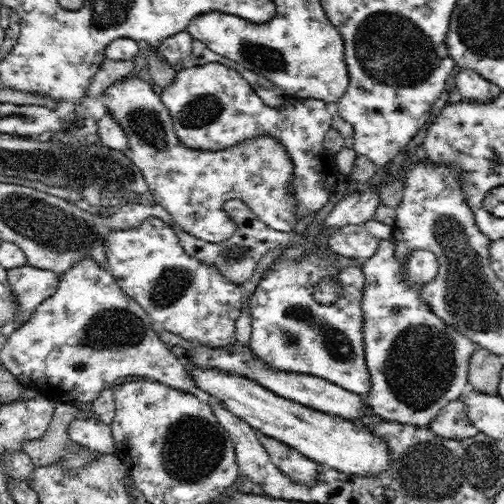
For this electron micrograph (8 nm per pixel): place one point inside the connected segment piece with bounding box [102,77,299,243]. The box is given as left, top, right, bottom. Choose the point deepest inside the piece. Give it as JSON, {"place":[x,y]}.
{"place":[193,185]}

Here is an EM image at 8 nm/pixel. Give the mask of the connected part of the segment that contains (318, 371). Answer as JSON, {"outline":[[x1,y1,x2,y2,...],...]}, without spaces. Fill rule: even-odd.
{"outline":[[310,250,294,260,279,256,267,269,249,303,252,324,249,347,253,354,274,370,320,377,351,393,366,396,370,392,371,376,366,366,363,340,362,296,366,280,361,266,337,270,325,258,317,256,316,251],[324,278,333,278,343,287,342,297,334,305,322,305,314,300,314,288]]}

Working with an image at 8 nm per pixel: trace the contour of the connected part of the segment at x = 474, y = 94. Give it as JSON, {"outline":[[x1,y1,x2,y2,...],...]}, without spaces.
{"outline":[[460,70,455,78,457,89,462,98,470,101,489,101,499,96,501,88,474,70]]}

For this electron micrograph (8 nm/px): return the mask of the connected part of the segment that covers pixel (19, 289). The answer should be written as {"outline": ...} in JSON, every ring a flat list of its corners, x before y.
{"outline":[[28,263,18,268,7,270,7,278,18,302,18,318,14,320,11,328,22,326,33,315,34,310,46,301,46,298,52,297,58,289,60,278,50,270,41,270]]}

